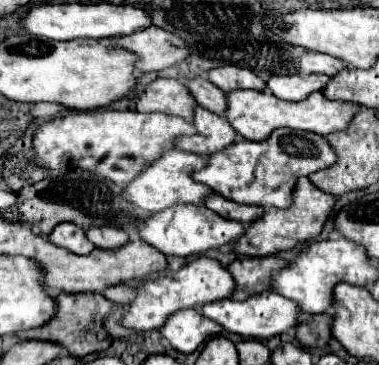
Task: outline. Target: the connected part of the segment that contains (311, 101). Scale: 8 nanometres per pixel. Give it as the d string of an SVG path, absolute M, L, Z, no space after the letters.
M232 91L228 93L228 111L226 117L230 125L238 131L240 137L248 141L262 141L268 137L274 129L278 127L292 127L292 129L304 129L304 131L314 131L320 135L328 135L332 131L344 131L348 123L354 119L356 111L360 105L356 103L346 103L346 101L332 101L324 97L322 93L312 93L308 99L290 103L274 97L268 91Z

